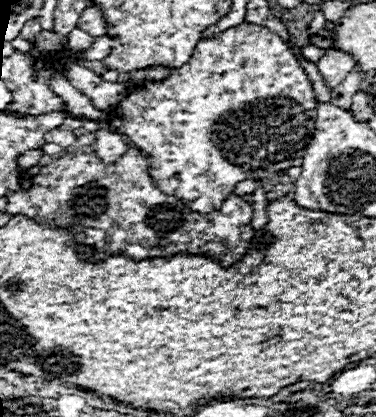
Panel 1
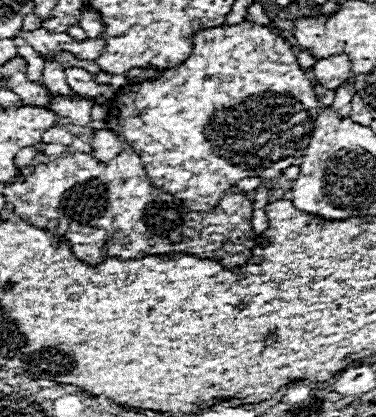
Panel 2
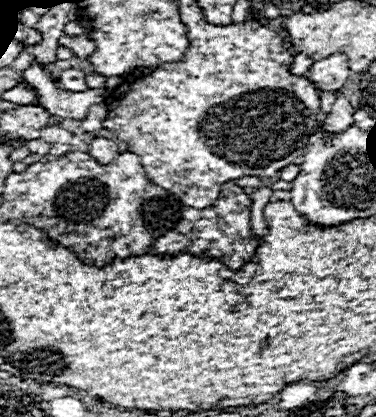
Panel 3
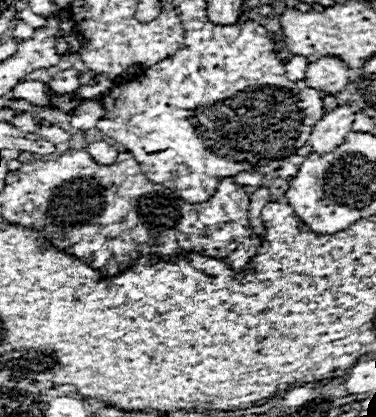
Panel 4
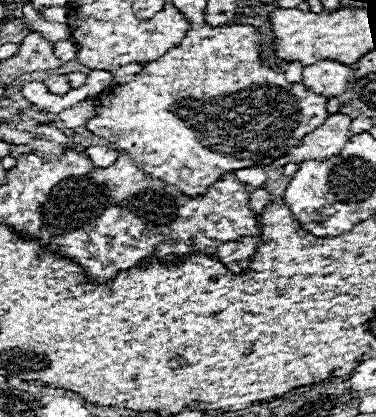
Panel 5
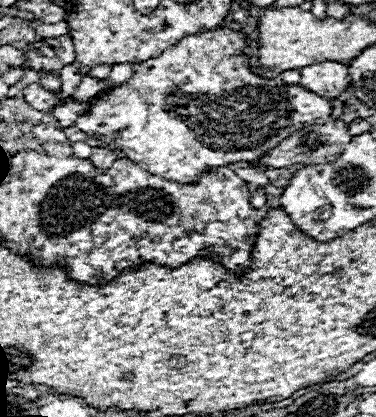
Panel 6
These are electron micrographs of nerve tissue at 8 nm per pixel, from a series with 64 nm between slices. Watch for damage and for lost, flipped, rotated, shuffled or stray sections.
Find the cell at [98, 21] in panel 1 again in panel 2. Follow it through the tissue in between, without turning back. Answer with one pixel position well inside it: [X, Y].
[91, 23]

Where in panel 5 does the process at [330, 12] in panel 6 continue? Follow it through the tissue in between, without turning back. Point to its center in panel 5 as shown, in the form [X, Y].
[331, 0]

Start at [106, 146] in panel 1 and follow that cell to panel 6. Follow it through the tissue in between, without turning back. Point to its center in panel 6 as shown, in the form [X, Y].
[103, 159]

